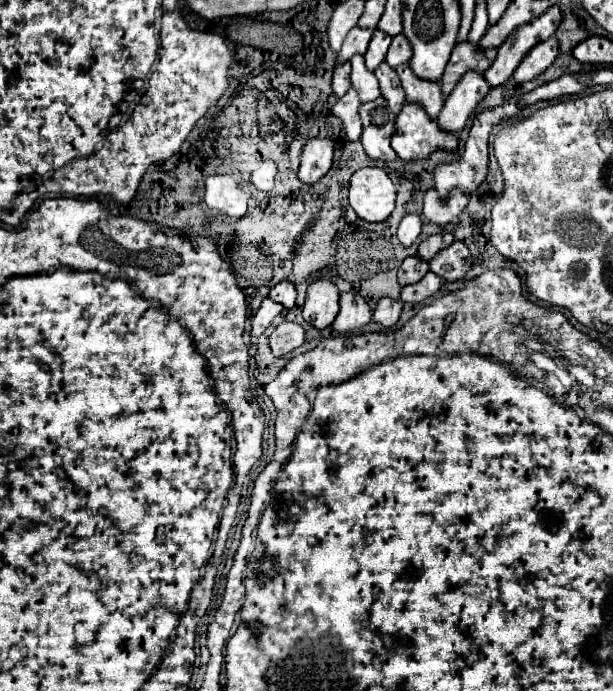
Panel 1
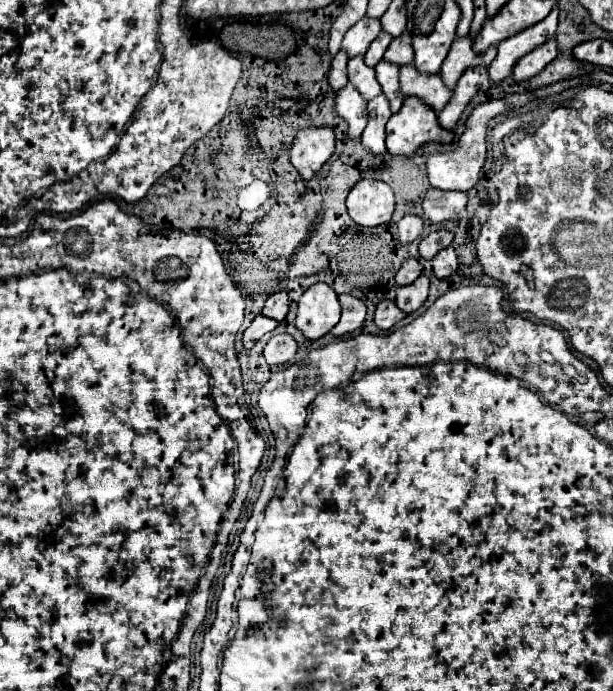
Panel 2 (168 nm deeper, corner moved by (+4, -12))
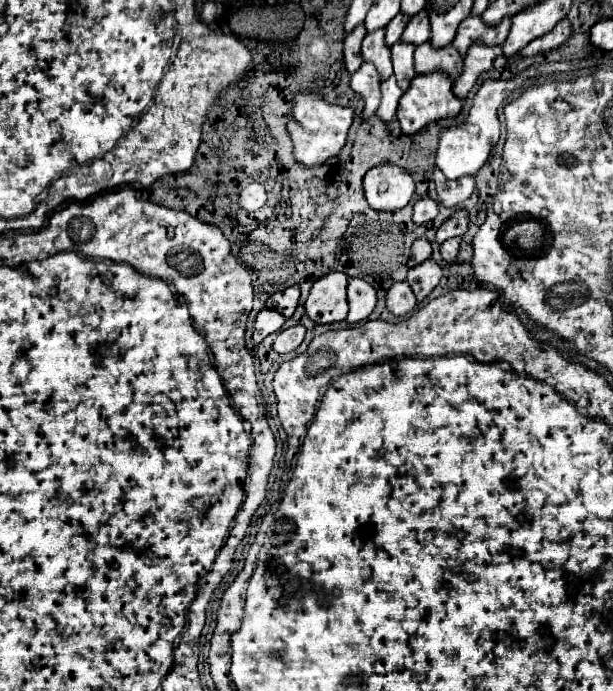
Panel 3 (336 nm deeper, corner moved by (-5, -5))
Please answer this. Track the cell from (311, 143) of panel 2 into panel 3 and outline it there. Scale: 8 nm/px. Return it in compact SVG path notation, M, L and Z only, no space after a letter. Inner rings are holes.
M310 89L298 91L292 99L290 117L286 123L286 131L292 137L294 143L294 159L302 167L318 167L324 165L330 157L338 155L340 149L346 143L348 129L354 119L352 107L340 107L334 103L328 103L320 93L312 93Z

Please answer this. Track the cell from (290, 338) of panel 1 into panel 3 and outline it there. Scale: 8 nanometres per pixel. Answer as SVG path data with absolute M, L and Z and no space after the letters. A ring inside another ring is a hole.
M294 325L290 329L282 329L274 341L274 351L276 353L292 353L300 347L300 343L304 341L306 335L306 327L304 325Z

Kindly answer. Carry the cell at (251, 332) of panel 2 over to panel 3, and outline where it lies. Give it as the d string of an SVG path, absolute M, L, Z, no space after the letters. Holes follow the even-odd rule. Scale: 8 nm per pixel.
M264 307L264 309L258 313L256 321L254 321L254 335L252 335L252 341L254 341L254 343L262 343L268 335L280 331L284 323L286 323L286 317L282 317L282 313Z

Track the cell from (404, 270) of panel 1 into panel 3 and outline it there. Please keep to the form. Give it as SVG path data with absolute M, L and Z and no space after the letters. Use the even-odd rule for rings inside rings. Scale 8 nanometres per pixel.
M420 237L414 241L412 245L412 257L410 257L410 265L418 265L422 261L426 261L432 255L432 245L426 237Z

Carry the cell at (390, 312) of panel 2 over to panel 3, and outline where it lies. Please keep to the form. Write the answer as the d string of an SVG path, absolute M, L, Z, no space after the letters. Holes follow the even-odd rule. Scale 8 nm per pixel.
M406 281L404 283L394 283L388 289L386 307L394 315L406 315L408 311L412 311L416 307L416 297L414 297L414 293L412 293L412 289Z

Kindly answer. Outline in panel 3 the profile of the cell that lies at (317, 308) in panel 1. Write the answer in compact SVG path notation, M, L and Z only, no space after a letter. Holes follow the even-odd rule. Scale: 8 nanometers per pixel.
M332 271L320 277L306 299L306 313L316 323L336 323L344 321L348 315L346 301L346 281L348 277L340 271Z

